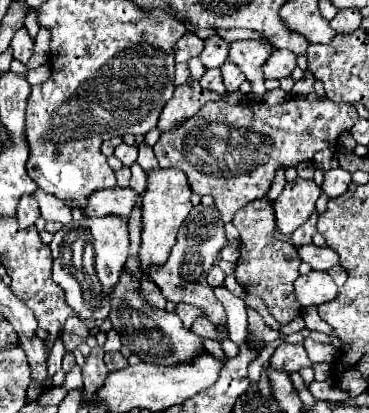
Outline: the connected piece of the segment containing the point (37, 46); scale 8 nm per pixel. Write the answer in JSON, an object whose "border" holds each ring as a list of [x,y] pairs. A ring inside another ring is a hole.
{"border":[[[40,28],[38,36],[34,38],[34,51],[32,58],[28,60],[26,68],[32,70],[32,68],[38,68],[42,64],[46,64],[50,56],[50,30],[48,28]]]}

